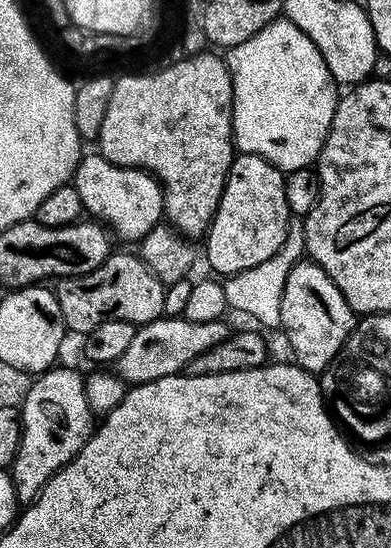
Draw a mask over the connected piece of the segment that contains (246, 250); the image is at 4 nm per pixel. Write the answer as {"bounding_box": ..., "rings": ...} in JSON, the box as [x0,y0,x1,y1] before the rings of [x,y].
{"bounding_box":[205,153,293,275],"rings":[[[239,153],[231,165],[227,182],[221,195],[221,203],[215,212],[215,218],[205,234],[207,241],[207,261],[215,273],[230,275],[249,271],[249,267],[257,267],[257,263],[265,263],[265,259],[273,259],[281,251],[285,239],[289,235],[287,224],[293,221],[293,216],[286,203],[286,183],[284,170],[271,165],[264,159],[252,153]]]}

